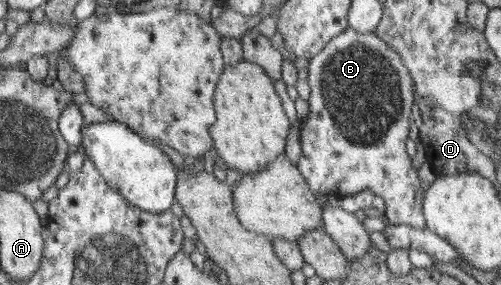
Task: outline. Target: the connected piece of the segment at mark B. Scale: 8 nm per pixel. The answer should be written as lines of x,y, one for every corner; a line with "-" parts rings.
347,28
343,33
334,37
317,56
312,57
309,65
308,78
311,88
310,99
307,101
310,111
301,119
300,125
300,144
301,154
297,162
298,168
308,181
308,185
312,188
315,195
332,195
335,193
340,196
358,195
361,191
372,192
380,196
386,202
386,221
394,225
410,225
417,228
424,227
424,215
421,215
421,179
419,173
413,167
413,162
409,153
407,153
407,139
409,139
409,129
413,125
413,106
416,99
416,84
409,69
405,66
403,59
399,56
389,43
385,43
384,39
378,36
376,32
359,33
355,29

